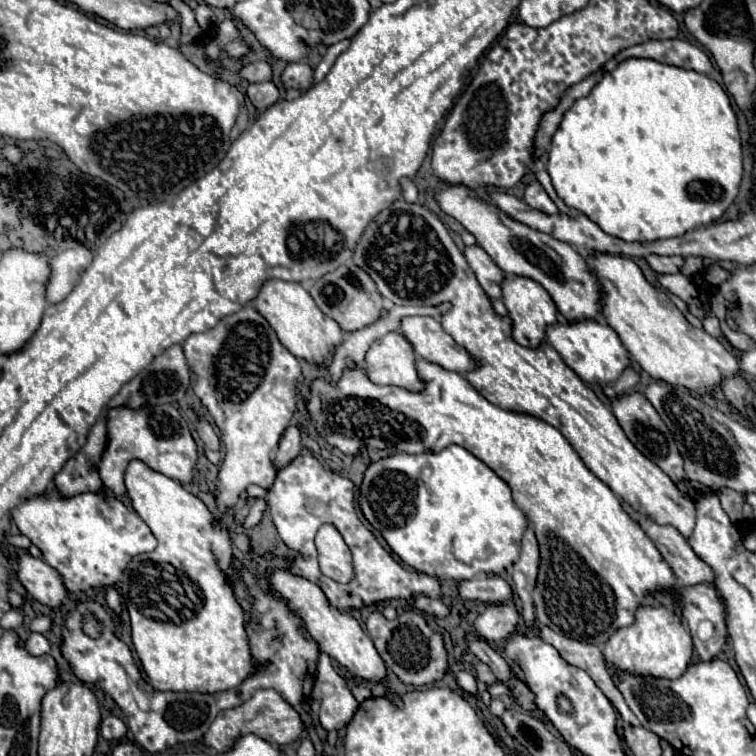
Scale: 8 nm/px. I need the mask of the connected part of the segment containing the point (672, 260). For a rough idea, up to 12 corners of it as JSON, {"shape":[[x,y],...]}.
{"shape":[[648,255],[648,265],[656,273],[678,273],[684,257]]}

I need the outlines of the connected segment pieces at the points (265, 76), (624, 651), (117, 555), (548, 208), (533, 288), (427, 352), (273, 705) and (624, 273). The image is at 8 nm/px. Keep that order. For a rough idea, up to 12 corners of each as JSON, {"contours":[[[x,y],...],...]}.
{"contours":[[[268,61],[242,67],[240,77],[248,83],[272,81]],[[644,605],[602,647],[630,675],[680,677],[692,637],[680,615]],[[112,495],[12,511],[68,591],[112,587],[156,537]],[[538,181],[526,187],[524,203],[536,211],[558,213]],[[506,277],[502,299],[514,341],[538,349],[558,323],[548,291],[532,279]],[[404,317],[418,357],[464,375],[478,361],[432,317]],[[260,689],[222,711],[204,735],[218,753],[254,733],[294,743],[300,715],[274,689]],[[598,253],[602,315],[658,381],[704,397],[738,359],[640,267]]]}

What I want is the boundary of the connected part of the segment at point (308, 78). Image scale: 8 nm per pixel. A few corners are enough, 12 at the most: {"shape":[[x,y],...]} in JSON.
{"shape":[[288,63],[282,73],[284,87],[308,89],[312,67]]}

